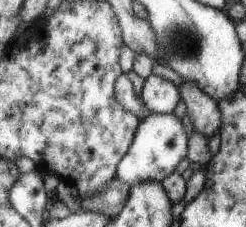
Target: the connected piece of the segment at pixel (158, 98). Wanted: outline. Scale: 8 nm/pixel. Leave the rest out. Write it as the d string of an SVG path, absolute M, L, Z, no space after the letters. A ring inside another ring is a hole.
M153 74L145 80L141 93L149 111L157 114L174 113L177 104L181 101L180 89L175 83Z

